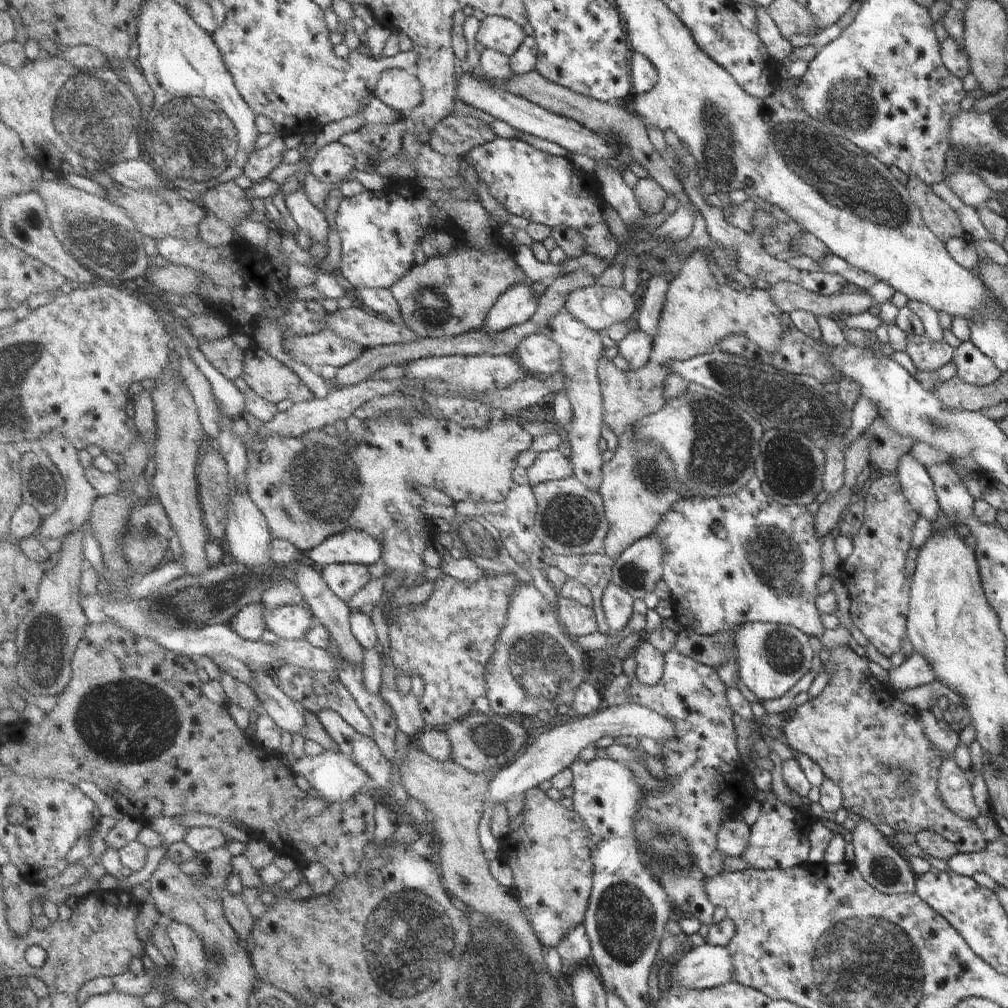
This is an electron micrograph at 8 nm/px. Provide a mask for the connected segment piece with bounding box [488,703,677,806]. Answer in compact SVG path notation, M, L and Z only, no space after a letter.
M624 704L617 706L604 706L596 713L565 725L553 728L534 730L532 741L525 748L524 753L506 767L500 768L493 780L489 783L490 796L495 804L505 804L528 790L541 786L543 782L557 776L561 770L570 768L587 746L604 736L635 736L636 739L652 738L657 743L669 742L677 736L677 726L662 714L649 710L638 704Z

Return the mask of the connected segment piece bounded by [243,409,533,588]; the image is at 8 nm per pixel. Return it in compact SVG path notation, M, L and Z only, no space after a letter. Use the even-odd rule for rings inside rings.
M501 409L494 411L493 421L489 424L489 428L485 428L485 430L463 428L463 426L457 424L457 421L437 420L437 418L425 418L425 416L419 416L419 418L413 418L413 420L378 416L372 419L366 419L365 424L367 426L367 433L363 442L359 442L357 438L353 438L353 436L350 438L345 434L341 437L332 438L323 430L313 430L313 432L307 432L307 434L303 434L300 437L277 436L273 439L266 439L263 443L256 443L258 439L248 433L243 440L243 444L245 444L247 454L249 455L249 470L247 472L249 496L253 498L257 506L261 509L261 512L267 517L273 538L289 540L289 542L293 542L299 550L302 550L306 554L311 552L316 546L329 540L331 536L341 534L341 532L349 530L363 530L368 532L377 542L383 544L383 560L387 564L387 574L393 574L393 576L403 578L402 586L411 588L411 586L419 585L419 582L423 582L423 572L427 570L427 564L423 562L423 554L427 550L427 544L430 543L429 536L431 536L431 532L429 532L429 518L421 512L421 508L425 506L425 500L419 494L419 488L421 486L429 486L429 488L439 489L441 492L449 494L456 503L459 501L476 501L477 504L497 504L503 502L509 496L509 492L513 490L512 486L515 482L513 480L513 472L519 466L517 457L521 452L531 450L533 437L515 422L514 414L510 415ZM348 444L355 446L352 454L347 451L349 449Z

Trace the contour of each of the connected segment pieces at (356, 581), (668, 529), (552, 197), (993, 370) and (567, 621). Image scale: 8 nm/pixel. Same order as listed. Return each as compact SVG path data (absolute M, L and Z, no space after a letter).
M332 564L320 568L320 571L329 588L346 603L373 578L365 564Z
M755 476L749 479L740 491L729 494L729 496L715 496L715 498L697 496L697 498L681 500L657 524L655 536L661 536L661 544L665 544L664 582L670 589L670 601L673 602L673 608L675 608L675 619L681 624L682 629L696 632L698 635L713 636L717 632L729 632L739 624L761 622L791 625L805 636L819 639L825 630L821 620L819 620L819 610L815 608L816 584L823 576L823 572L821 572L822 538L815 534L813 525L813 516L806 508L806 500L804 502L793 501L791 505L781 505L761 492L760 480L757 480Z
M499 137L493 142L473 148L469 152L469 160L473 162L479 178L485 182L491 196L504 208L507 208L509 213L522 216L531 222L545 224L551 229L569 226L573 230L578 230L588 237L588 243L590 243L590 250L586 251L585 254L591 254L598 260L606 261L608 266L611 265L620 244L615 240L615 236L609 232L609 228L601 216L606 204L604 196L601 194L601 184L596 178L576 168L571 159L547 154L547 152L537 150L535 146L531 146L525 141Z
M970 340L961 341L953 348L951 360L955 364L957 378L971 386L983 387L993 384L1001 374L999 368L981 354Z
M558 594L557 610L561 612L561 622L570 635L582 637L599 631L596 612L592 608Z

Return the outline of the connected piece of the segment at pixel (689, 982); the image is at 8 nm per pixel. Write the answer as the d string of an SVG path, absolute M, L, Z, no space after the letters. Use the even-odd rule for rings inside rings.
M703 943L694 946L683 960L677 962L673 974L668 973L668 986L701 990L715 988L733 981L734 961L726 948Z

